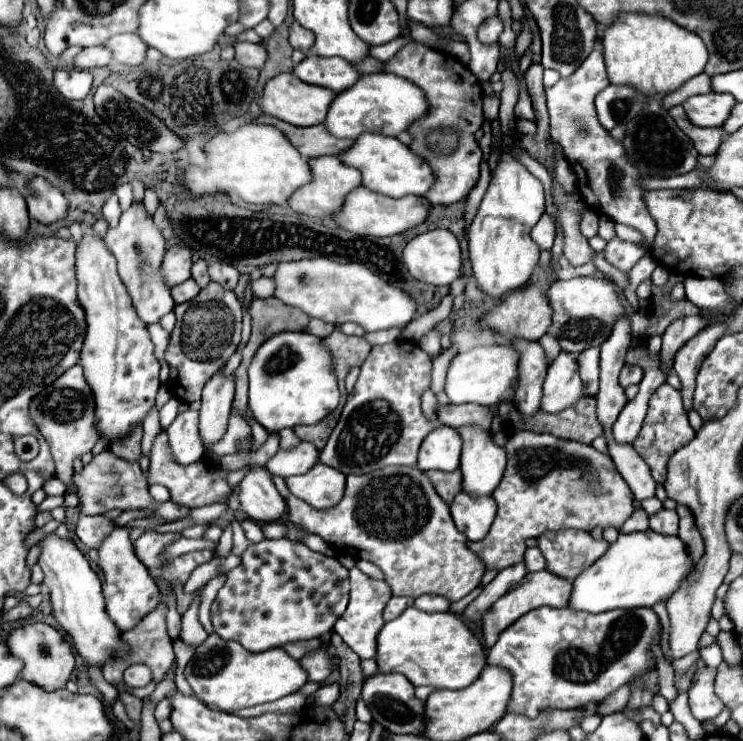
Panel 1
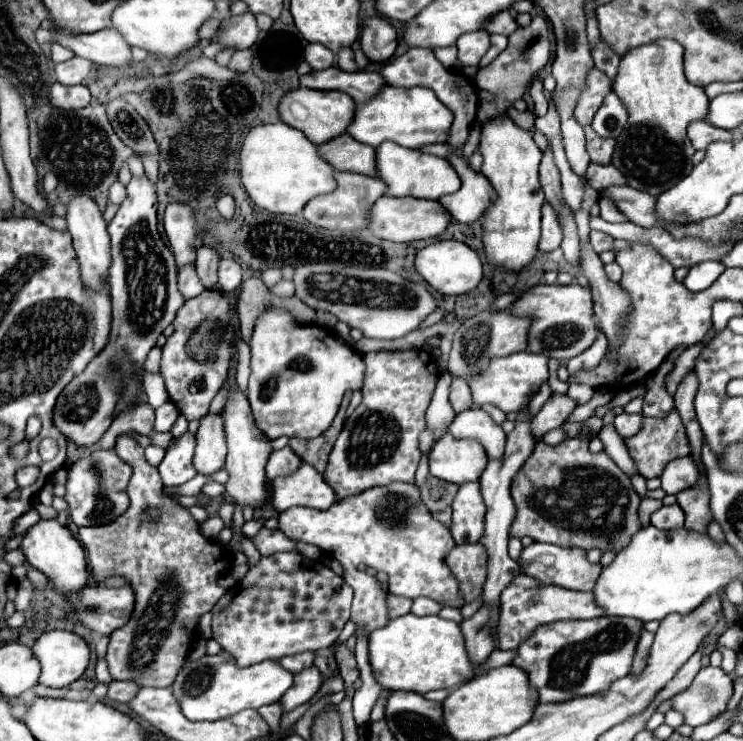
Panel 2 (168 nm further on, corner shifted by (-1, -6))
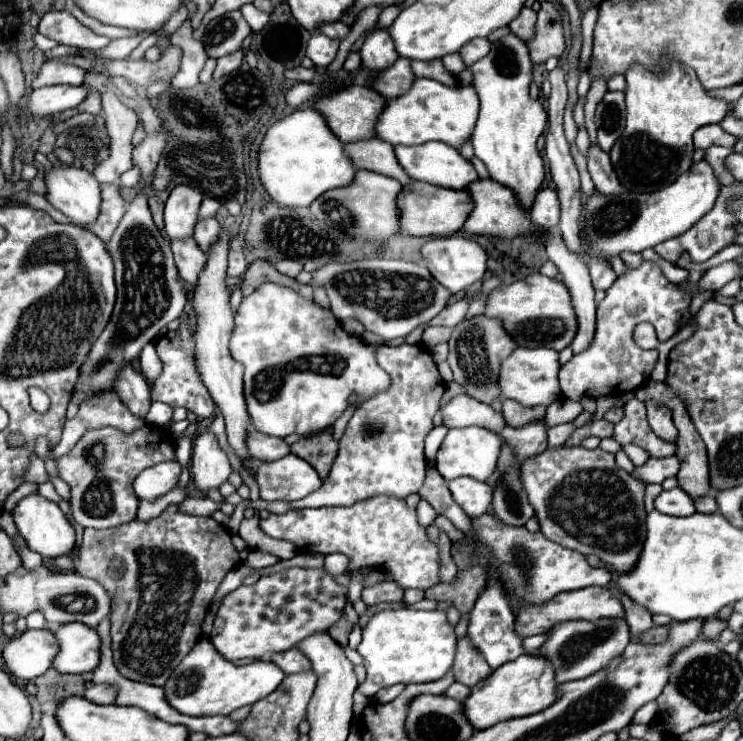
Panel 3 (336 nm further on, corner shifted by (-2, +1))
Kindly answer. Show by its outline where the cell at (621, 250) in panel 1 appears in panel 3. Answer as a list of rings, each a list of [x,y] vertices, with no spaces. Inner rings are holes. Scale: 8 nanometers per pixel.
[[[590,260],[588,262],[588,268],[590,268],[590,276],[592,276],[594,290],[608,290],[614,284],[616,274],[612,272],[612,266],[608,266],[606,262]]]

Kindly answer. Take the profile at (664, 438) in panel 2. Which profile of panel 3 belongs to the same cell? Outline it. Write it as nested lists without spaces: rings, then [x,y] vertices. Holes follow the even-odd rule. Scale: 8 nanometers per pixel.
[[[636,398],[624,404],[624,418],[614,426],[614,440],[618,440],[622,446],[626,444],[642,446],[654,458],[672,456],[676,452],[676,444],[658,440],[658,436],[652,434],[652,428],[646,420],[646,406]]]

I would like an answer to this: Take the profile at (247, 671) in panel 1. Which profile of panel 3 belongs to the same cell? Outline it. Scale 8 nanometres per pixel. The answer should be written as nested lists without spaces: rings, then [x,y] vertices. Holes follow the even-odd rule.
[[[200,640],[188,656],[176,666],[168,682],[164,684],[166,702],[186,716],[228,716],[232,710],[252,706],[260,698],[268,696],[280,682],[284,672],[272,666],[268,660],[258,660],[246,666],[236,666],[224,660],[208,640]]]

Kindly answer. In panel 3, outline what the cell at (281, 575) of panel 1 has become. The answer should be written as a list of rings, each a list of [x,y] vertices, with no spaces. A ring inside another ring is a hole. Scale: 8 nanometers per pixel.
[[[288,568],[264,576],[254,586],[240,586],[222,600],[210,644],[230,662],[286,652],[310,634],[328,630],[342,616],[346,592],[324,568]]]

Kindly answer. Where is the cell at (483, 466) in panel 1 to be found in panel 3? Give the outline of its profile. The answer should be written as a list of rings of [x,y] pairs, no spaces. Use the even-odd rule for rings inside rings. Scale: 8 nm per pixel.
[[[458,394],[450,398],[448,404],[442,408],[442,416],[448,428],[484,426],[494,432],[500,432],[504,428],[502,414],[494,412],[488,404],[482,404],[466,394]]]

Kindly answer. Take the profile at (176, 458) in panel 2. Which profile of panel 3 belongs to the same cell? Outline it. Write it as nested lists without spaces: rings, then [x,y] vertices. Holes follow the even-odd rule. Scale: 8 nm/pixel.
[[[176,460],[160,462],[142,470],[132,482],[134,494],[138,496],[138,500],[156,500],[158,496],[170,492],[178,484],[180,470],[182,468]]]

